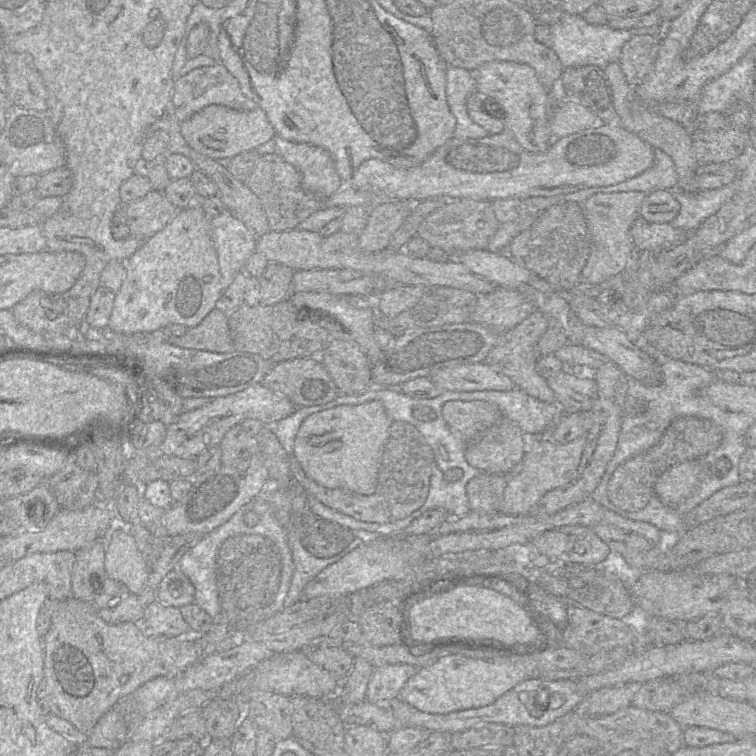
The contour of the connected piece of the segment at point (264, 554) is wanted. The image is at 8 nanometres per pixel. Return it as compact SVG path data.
M239 534L227 538L221 545L217 560L216 560L216 580L219 593L219 601L221 606L221 615L219 619L214 619L214 623L211 629L203 635L195 635L192 632L185 637L166 637L160 635L147 635L141 624L135 624L133 622L125 622L120 624L109 624L105 622L98 614L99 610L94 603L85 602L77 599L73 596L59 601L52 602L52 616L51 616L51 626L48 633L45 636L45 659L44 659L44 673L43 678L37 689L37 698L40 706L45 715L52 714L62 719L69 721L76 729L78 729L82 734L87 737L93 730L99 719L106 714L109 710L113 709L119 701L130 695L141 685L149 680L157 677L165 678L176 678L181 675L190 666L195 664L197 661L201 660L205 656L212 655L215 653L223 653L232 649L239 642L240 638L243 637L238 635L238 630L240 627L246 627L248 625L261 623L263 619L268 617L266 615L266 608L273 602L281 582L282 573L282 560L278 547L269 538L259 535L259 534Z

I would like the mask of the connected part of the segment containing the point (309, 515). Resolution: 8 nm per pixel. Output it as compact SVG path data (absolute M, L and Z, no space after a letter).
M306 492L295 496L289 520L294 525L295 532L297 533L300 543L304 549L312 556L319 559L328 559L338 554L340 554L341 557L342 551L346 550L354 538L360 538L364 544L380 537L378 533L366 530L350 530L330 520L326 520L315 515L309 507L309 495Z

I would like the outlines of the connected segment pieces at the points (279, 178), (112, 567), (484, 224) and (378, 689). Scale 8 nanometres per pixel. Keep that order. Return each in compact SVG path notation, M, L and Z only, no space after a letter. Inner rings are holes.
M275 153L260 155L245 184L260 200L270 231L295 229L299 223L324 207L323 199L304 190L300 172Z
M126 525L110 532L105 570L109 578L125 584L134 595L139 595L148 583L150 569Z
M460 199L428 215L420 224L417 236L427 241L431 248L442 248L457 259L457 254L465 251L486 250L499 225L491 201Z
M410 664L388 665L374 669L368 682L365 701L383 705L398 698L400 690L416 672L417 668Z

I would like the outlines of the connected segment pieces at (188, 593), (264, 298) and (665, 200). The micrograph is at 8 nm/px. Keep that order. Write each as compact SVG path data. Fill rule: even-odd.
M178 568L170 571L161 581L157 600L164 605L182 608L194 603L195 587Z
M269 262L258 278L261 286L260 305L275 305L292 295L291 284L295 270L285 265Z
M655 190L646 194L640 209L639 216L649 222L670 223L680 211L680 203L668 190Z

